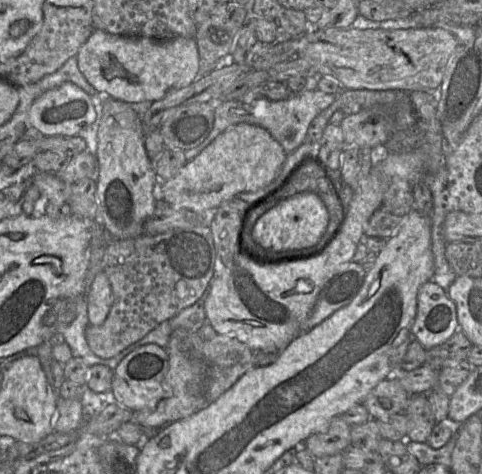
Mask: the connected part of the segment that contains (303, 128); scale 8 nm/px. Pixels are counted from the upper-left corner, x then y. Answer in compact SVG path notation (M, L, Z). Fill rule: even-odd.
M318 89L294 93L285 100L271 101L266 98L255 98L251 102L228 100L213 102L215 106L214 124L207 138L198 146L185 151L187 162L201 153L218 135L229 127L247 123L267 130L282 146L286 154L295 151L304 141L311 122L335 100L337 95L327 94Z

